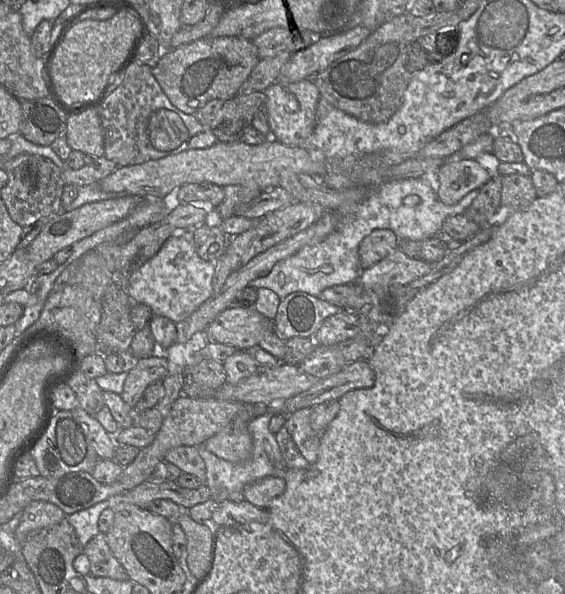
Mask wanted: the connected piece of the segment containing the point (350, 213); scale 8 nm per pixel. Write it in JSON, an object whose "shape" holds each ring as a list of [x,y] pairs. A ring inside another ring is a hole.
{"shape":[[[422,178],[392,180],[370,189],[359,202],[344,202],[335,213],[336,229],[322,242],[302,248],[296,254],[277,262],[268,275],[252,280],[248,286],[255,289],[268,288],[279,299],[294,292],[305,292],[318,297],[331,286],[357,283],[363,271],[360,265],[359,245],[375,229],[390,229],[398,239],[421,242],[436,236],[443,222],[452,216],[464,214],[479,195],[479,189],[472,190],[458,203],[446,205],[440,201],[436,191]],[[407,196],[418,196],[419,204],[406,206],[403,200]]]}

